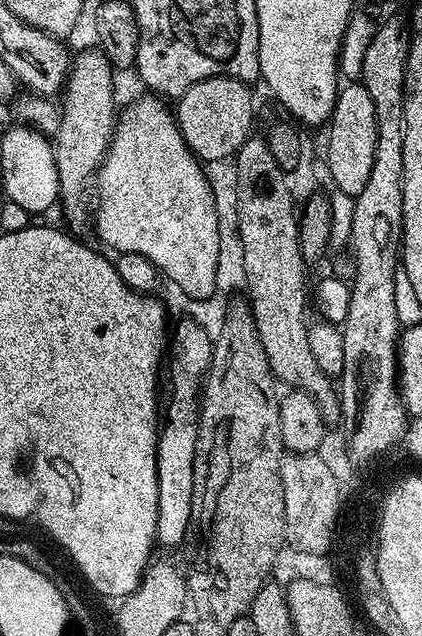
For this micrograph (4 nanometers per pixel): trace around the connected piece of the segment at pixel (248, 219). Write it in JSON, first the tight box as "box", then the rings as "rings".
{"box":[233,134,342,426],"rings":[[[258,134],[251,135],[249,140],[240,146],[237,156],[233,157],[237,173],[237,203],[239,214],[239,237],[243,242],[244,266],[247,268],[247,282],[245,291],[250,292],[248,299],[249,312],[254,317],[255,330],[258,332],[259,342],[264,348],[264,354],[270,363],[273,379],[283,380],[290,390],[306,392],[315,400],[327,425],[333,426],[342,420],[342,397],[335,381],[326,376],[316,364],[308,346],[306,316],[306,267],[303,259],[301,242],[299,240],[299,213],[294,212],[294,196],[290,193],[287,173],[272,158],[272,150],[266,145],[265,139]]]}

